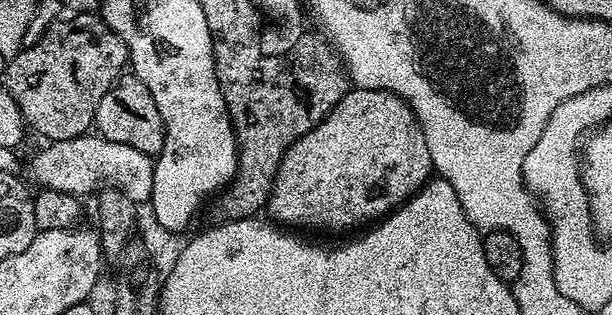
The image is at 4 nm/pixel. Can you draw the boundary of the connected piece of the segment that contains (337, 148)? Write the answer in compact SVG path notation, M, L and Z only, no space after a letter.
M352 87L318 126L293 142L277 170L275 188L267 200L265 212L274 223L291 230L328 228L331 232L350 233L394 212L432 176L429 146L415 111L391 92Z

